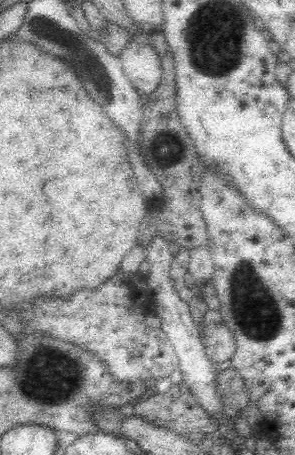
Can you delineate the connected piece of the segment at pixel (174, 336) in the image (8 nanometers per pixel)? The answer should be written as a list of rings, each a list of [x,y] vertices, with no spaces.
[[[157,234],[151,239],[151,243],[145,251],[145,259],[151,263],[147,283],[153,292],[151,298],[157,306],[155,315],[161,318],[160,328],[174,346],[175,354],[179,358],[179,369],[183,372],[183,383],[193,392],[193,396],[197,396],[199,407],[215,415],[221,411],[220,395],[216,389],[217,372],[214,370],[213,362],[209,361],[207,354],[205,354],[205,346],[201,342],[198,324],[192,319],[189,305],[181,300],[175,281],[171,280],[170,268],[174,257],[169,251],[169,243],[162,235]]]

